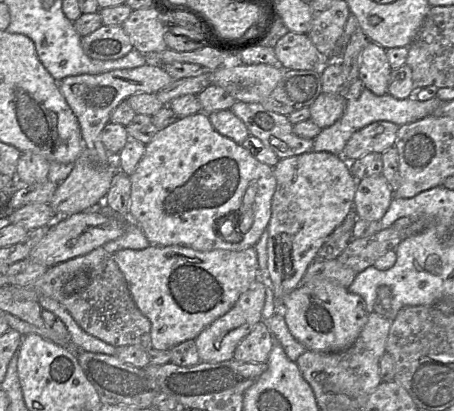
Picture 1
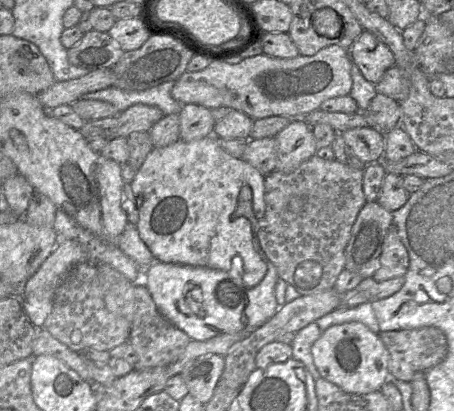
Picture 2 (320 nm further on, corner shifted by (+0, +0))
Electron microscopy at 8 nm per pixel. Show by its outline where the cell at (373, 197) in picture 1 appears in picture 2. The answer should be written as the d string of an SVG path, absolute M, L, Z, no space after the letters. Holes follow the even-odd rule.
M377 201L366 202L352 227L344 269L362 278L372 278L379 267L384 239L392 225L391 212Z

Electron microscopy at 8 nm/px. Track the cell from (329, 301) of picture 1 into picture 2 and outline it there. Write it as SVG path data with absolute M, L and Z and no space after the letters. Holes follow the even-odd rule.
M347 322L329 327L314 342L311 353L321 377L349 393L366 394L380 391L382 384L391 378L388 371L388 351L384 343L378 334L360 322Z

